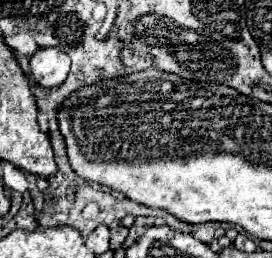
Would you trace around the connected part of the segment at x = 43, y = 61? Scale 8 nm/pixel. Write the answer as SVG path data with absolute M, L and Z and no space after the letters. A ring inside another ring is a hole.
M40 48L30 58L30 76L42 88L58 88L70 72L70 58L58 48Z

